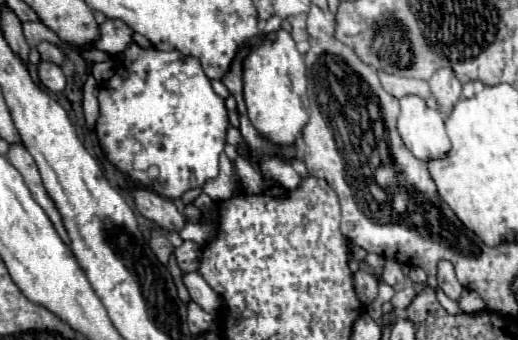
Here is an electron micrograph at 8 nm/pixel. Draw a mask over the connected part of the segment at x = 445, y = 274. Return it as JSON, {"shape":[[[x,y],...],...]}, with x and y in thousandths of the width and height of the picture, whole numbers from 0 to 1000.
{"shape":[[[847,771],[847,794],[844,794],[844,829],[847,829],[847,847],[878,888],[886,888],[890,876],[890,859],[894,859],[894,841],[882,829],[878,818],[878,800],[875,800],[875,776],[871,771]]]}

